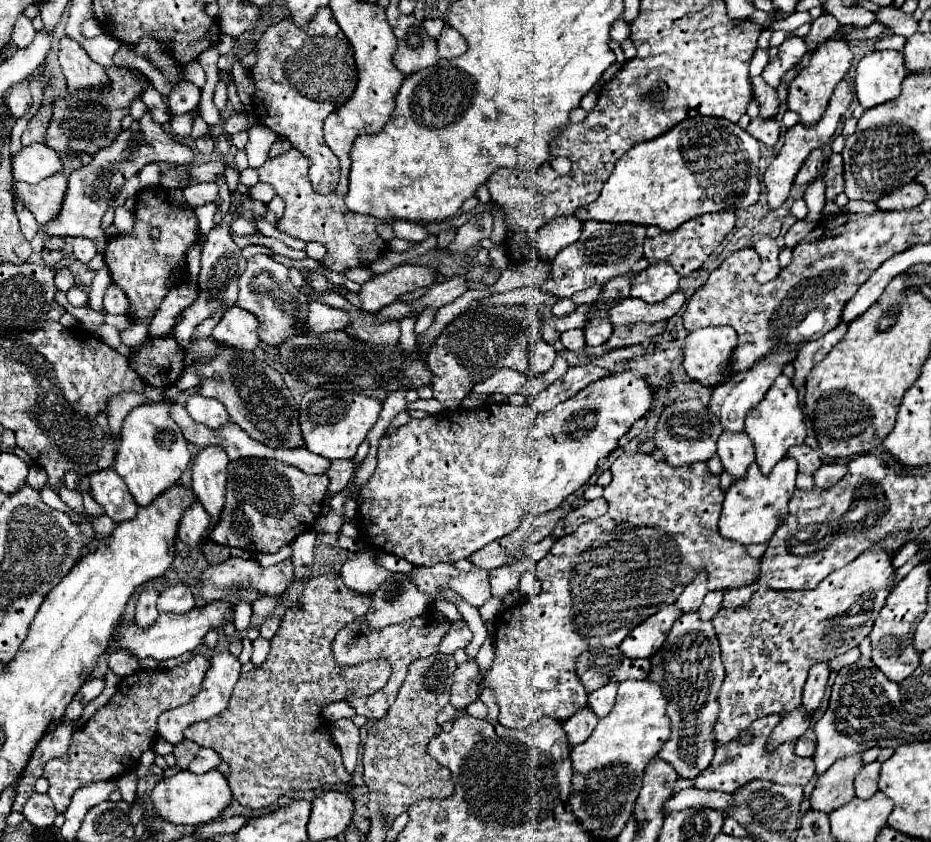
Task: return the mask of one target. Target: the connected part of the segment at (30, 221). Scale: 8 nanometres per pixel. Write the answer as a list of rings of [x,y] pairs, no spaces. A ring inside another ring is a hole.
[[[20,202],[16,204],[16,216],[18,216],[18,222],[20,222],[20,230],[24,234],[26,240],[32,240],[40,228],[40,224],[36,222],[36,218],[32,216],[32,212],[28,212]]]

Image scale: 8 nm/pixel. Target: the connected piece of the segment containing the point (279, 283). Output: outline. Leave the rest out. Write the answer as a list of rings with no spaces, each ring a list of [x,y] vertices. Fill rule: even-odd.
[[[256,254],[248,260],[248,268],[240,278],[238,284],[238,302],[242,310],[248,310],[256,316],[258,320],[258,334],[260,342],[278,348],[284,342],[288,342],[294,336],[304,336],[308,334],[304,328],[306,318],[308,318],[308,302],[306,296],[288,280],[288,268],[274,262],[272,258],[264,254]]]

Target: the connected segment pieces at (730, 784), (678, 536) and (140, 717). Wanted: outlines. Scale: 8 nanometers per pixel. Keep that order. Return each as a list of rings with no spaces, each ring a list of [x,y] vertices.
[[[764,716],[758,718],[750,732],[754,734],[752,742],[742,744],[738,740],[728,742],[724,746],[716,746],[716,754],[714,760],[710,764],[708,770],[704,770],[696,780],[694,786],[702,788],[702,790],[720,790],[720,792],[736,792],[740,786],[760,778],[760,780],[768,780],[774,784],[800,784],[806,786],[810,782],[810,778],[814,776],[814,762],[812,758],[800,758],[794,754],[794,742],[784,742],[782,746],[778,746],[774,752],[766,752],[766,742],[770,732],[776,728],[776,724],[780,722],[780,716]]]
[[[626,452],[620,458],[616,458],[610,466],[610,472],[614,478],[612,482],[604,488],[604,500],[608,502],[608,512],[602,518],[596,518],[592,522],[586,522],[582,526],[578,526],[576,532],[560,538],[558,542],[568,542],[568,556],[554,556],[552,552],[548,556],[544,556],[538,564],[536,564],[536,576],[542,582],[542,590],[536,598],[518,604],[516,608],[506,608],[502,612],[502,618],[498,616],[494,626],[496,626],[496,636],[494,636],[494,646],[496,646],[496,658],[494,664],[486,676],[486,686],[494,688],[496,692],[496,700],[500,706],[500,716],[498,722],[506,728],[526,728],[530,724],[534,724],[538,718],[550,716],[558,722],[566,722],[572,714],[576,714],[580,708],[588,706],[588,692],[582,686],[574,664],[578,660],[578,656],[588,650],[588,648],[616,648],[620,646],[620,642],[626,638],[626,634],[632,632],[632,628],[636,628],[640,622],[646,620],[644,614],[636,616],[634,614],[608,614],[608,612],[626,612],[626,610],[638,610],[644,608],[650,612],[650,616],[658,610],[662,610],[668,604],[674,604],[678,600],[678,596],[682,594],[684,586],[696,578],[698,572],[706,572],[708,574],[708,590],[730,590],[730,588],[742,588],[748,586],[752,582],[756,582],[756,578],[760,578],[760,558],[752,558],[744,546],[738,546],[738,542],[728,542],[728,538],[722,538],[718,532],[718,518],[720,518],[720,510],[722,510],[722,500],[724,500],[724,490],[720,488],[720,478],[714,476],[706,462],[694,462],[688,466],[668,466],[668,462],[664,462],[662,458],[656,458],[652,454],[642,454],[642,452]]]
[[[194,656],[190,662],[180,664],[172,670],[136,670],[134,674],[122,678],[114,698],[72,734],[68,754],[50,760],[44,766],[44,776],[50,782],[48,796],[52,798],[56,812],[64,814],[72,800],[72,794],[78,788],[84,788],[100,780],[114,780],[134,770],[142,752],[152,748],[156,742],[158,716],[170,708],[190,702],[192,696],[200,690],[208,666],[208,658]]]

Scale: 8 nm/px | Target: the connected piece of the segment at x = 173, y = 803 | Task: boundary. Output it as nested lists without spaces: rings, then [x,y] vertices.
[[[180,770],[170,778],[158,782],[152,790],[154,812],[172,824],[190,824],[200,826],[216,820],[232,802],[232,790],[228,786],[226,776],[220,770],[210,770],[206,774],[192,774],[188,770]]]

